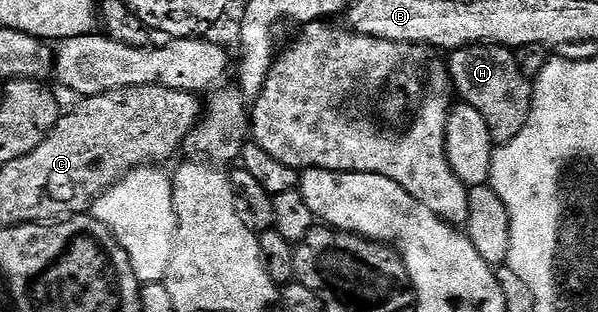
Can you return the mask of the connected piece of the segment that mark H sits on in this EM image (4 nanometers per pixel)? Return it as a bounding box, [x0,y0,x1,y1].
[447,43,533,144]

